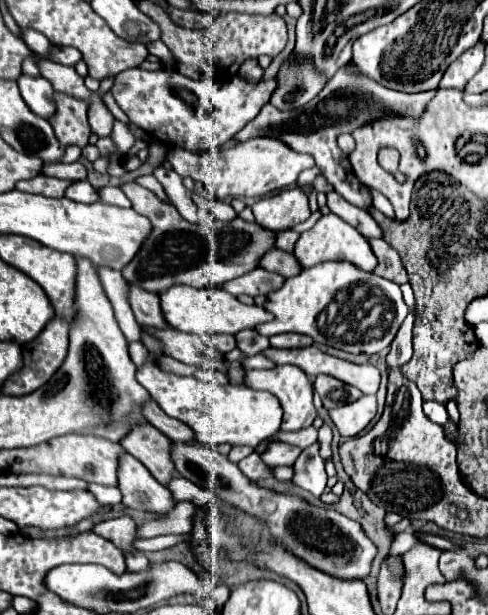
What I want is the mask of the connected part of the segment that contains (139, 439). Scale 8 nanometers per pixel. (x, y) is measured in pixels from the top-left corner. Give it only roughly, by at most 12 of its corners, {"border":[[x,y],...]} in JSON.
{"border":[[152,425],[128,433],[120,445],[158,483],[174,479],[172,441]]}

